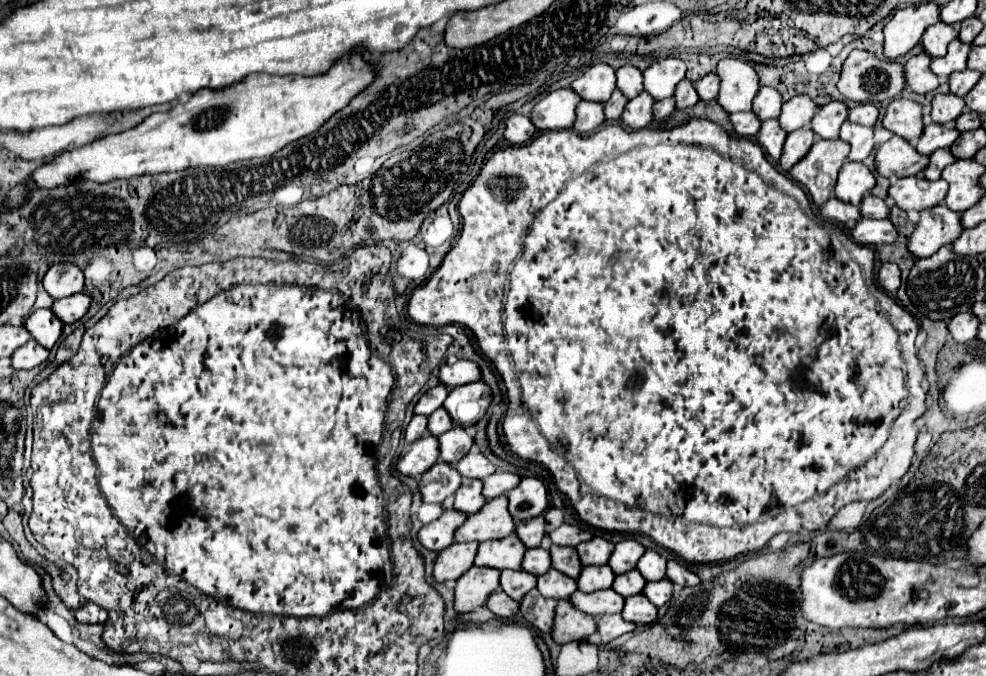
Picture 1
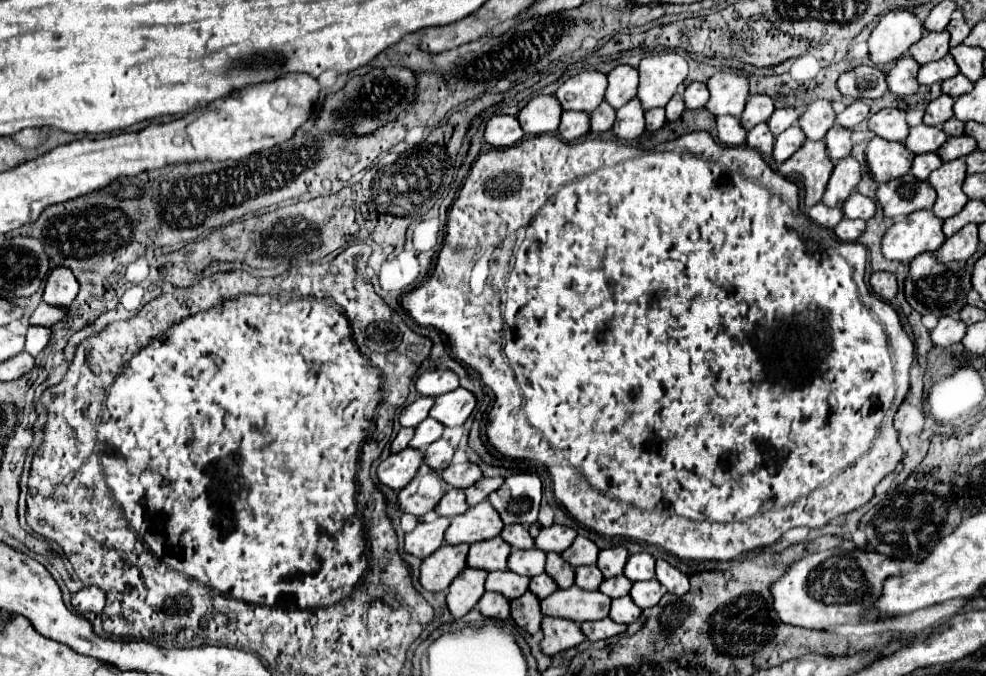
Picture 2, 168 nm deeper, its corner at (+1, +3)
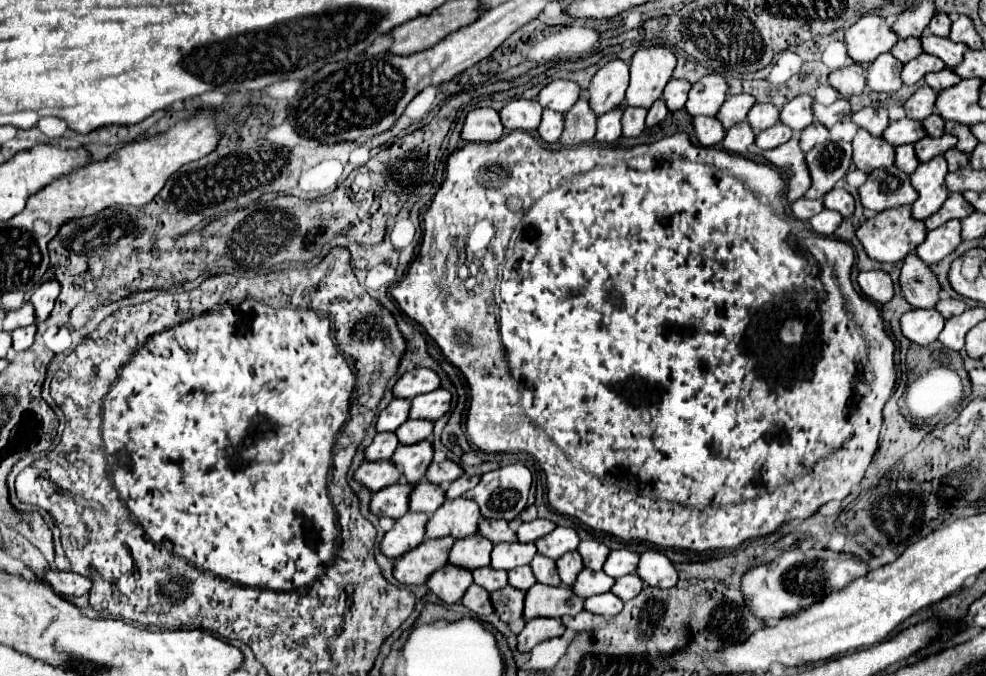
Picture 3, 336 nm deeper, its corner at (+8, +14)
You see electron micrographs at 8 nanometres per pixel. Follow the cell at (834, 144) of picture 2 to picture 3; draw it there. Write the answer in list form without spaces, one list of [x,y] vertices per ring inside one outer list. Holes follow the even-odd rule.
[[[812,122],[810,126],[806,126],[806,130],[800,132],[800,148],[804,152],[808,152],[814,144],[820,144],[820,142],[826,142],[830,138],[828,130],[820,124],[820,122]]]

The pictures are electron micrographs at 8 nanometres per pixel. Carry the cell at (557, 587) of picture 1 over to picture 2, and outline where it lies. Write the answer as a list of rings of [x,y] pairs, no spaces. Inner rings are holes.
[[[541,573],[539,577],[533,577],[529,583],[529,589],[539,597],[545,599],[547,595],[555,593],[559,589],[559,585],[555,585],[555,581],[551,581],[551,577],[547,577],[547,573]]]

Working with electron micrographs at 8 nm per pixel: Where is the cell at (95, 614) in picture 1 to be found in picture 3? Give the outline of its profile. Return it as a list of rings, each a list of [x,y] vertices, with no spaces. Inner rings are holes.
[[[46,568],[42,582],[46,582],[48,586],[52,586],[58,594],[64,596],[82,596],[88,594],[92,582],[80,574],[74,572],[60,572],[60,570],[50,570]]]

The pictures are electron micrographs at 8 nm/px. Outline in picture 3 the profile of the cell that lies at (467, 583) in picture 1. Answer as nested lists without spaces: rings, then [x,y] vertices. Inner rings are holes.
[[[450,564],[436,570],[426,580],[426,586],[446,604],[456,604],[464,596],[470,584],[472,584],[472,574],[464,568],[450,566]]]

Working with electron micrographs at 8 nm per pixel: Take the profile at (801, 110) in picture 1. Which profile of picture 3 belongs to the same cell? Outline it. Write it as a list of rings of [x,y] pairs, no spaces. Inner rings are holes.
[[[754,104],[748,112],[746,122],[752,126],[754,132],[762,132],[770,126],[774,126],[780,118],[780,110],[772,104]]]

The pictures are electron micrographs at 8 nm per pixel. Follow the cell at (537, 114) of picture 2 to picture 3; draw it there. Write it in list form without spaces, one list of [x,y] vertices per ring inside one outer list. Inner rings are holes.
[[[514,98],[508,100],[506,106],[500,110],[500,122],[506,126],[504,130],[536,130],[540,124],[542,108],[538,106],[536,100],[524,100],[524,98]]]

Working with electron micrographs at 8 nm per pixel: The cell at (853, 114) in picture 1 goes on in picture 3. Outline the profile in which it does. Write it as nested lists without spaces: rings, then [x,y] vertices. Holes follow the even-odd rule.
[[[844,98],[836,100],[836,102],[830,104],[830,106],[822,106],[822,104],[814,102],[812,112],[814,112],[814,118],[830,130],[836,122],[840,122],[844,116],[850,114],[850,104],[848,104]]]

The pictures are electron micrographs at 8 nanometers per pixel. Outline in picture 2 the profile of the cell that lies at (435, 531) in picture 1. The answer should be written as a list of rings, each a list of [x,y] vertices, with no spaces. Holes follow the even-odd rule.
[[[435,517],[431,521],[421,521],[411,533],[405,535],[405,551],[425,559],[443,545],[443,535],[449,527],[447,517]]]

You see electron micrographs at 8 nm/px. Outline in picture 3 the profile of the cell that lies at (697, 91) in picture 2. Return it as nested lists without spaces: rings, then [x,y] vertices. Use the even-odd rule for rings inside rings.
[[[670,80],[668,86],[664,88],[664,94],[662,94],[666,108],[670,112],[684,108],[684,104],[688,100],[688,90],[690,90],[690,84],[686,80]]]

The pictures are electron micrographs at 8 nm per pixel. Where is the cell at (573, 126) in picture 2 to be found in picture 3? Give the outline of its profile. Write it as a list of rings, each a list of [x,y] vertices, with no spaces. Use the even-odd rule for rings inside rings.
[[[544,110],[542,112],[542,122],[538,126],[538,138],[546,144],[554,144],[554,142],[558,142],[562,130],[564,130],[562,114],[554,112],[554,110]]]

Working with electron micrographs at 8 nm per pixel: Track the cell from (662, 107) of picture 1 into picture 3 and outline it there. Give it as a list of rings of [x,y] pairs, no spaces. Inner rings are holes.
[[[624,106],[624,114],[622,114],[622,136],[626,136],[626,138],[640,136],[640,132],[644,130],[646,114],[648,114],[646,108]]]

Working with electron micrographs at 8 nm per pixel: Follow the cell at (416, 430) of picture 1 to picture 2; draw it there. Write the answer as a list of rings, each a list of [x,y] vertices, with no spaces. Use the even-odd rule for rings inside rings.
[[[401,429],[401,431],[397,433],[397,437],[393,439],[393,443],[391,443],[391,453],[403,451],[403,449],[409,445],[409,441],[411,441],[413,435],[415,435],[415,429]]]

